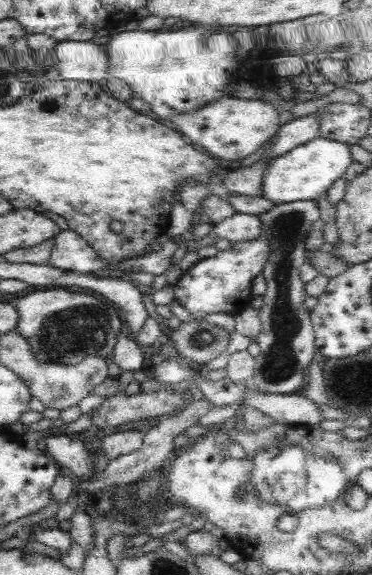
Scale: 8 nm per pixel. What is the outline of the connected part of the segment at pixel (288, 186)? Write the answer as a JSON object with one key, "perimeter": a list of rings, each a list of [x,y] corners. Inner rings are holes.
{"perimeter":[[[321,136],[303,143],[271,160],[262,173],[262,197],[275,204],[309,201],[325,194],[331,184],[339,179],[354,160],[349,144],[323,139]]]}

